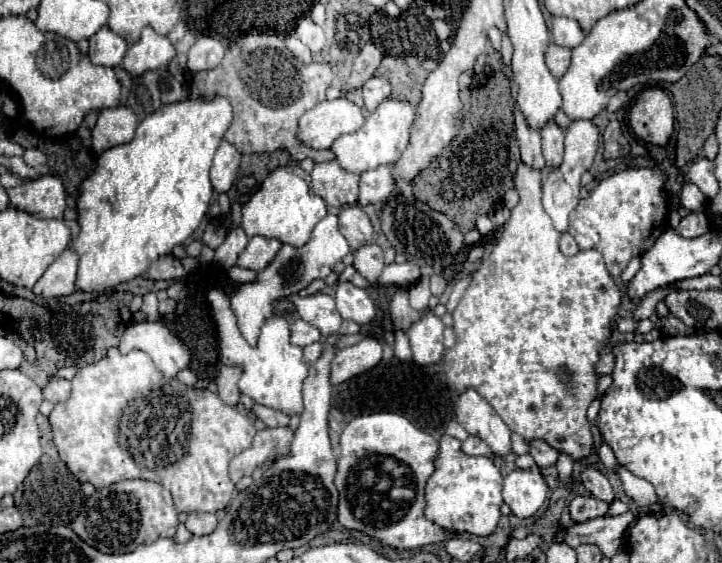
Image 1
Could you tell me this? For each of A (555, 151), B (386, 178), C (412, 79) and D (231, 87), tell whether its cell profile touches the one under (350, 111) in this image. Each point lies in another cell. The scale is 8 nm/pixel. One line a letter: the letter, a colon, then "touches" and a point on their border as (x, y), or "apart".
A: apart
B: apart
C: apart
D: touches (301, 118)

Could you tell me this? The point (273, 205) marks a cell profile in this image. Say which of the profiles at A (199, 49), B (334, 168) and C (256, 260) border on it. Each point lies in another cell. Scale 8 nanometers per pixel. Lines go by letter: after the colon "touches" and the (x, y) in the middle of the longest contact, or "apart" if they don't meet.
A: apart
B: touches (316, 193)
C: touches (268, 237)

